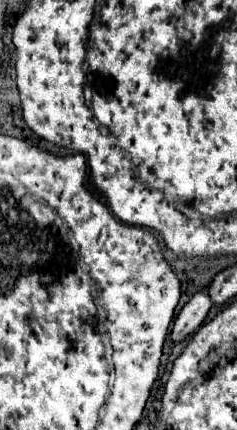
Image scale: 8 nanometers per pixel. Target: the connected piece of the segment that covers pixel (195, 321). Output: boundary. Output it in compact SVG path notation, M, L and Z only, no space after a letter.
M204 286L200 288L190 300L188 304L180 310L176 322L174 322L174 328L172 328L172 340L180 340L184 338L186 334L192 334L206 318L208 310L214 306L212 300L210 300L210 294L208 294L210 286Z

